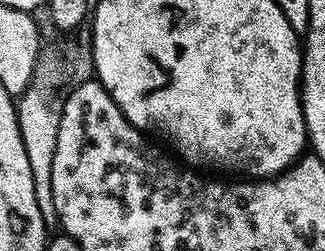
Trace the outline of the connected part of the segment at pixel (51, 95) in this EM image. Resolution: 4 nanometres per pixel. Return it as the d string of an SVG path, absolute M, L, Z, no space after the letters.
M42 48L37 52L30 84L16 102L18 128L22 136L22 144L26 148L26 160L30 160L30 172L34 176L34 200L38 200L38 212L42 212L44 229L48 232L55 231L60 224L60 217L54 208L52 169L54 168L54 151L58 149L58 128L64 111L66 91L89 81L93 74L91 49L48 50L48 48Z

